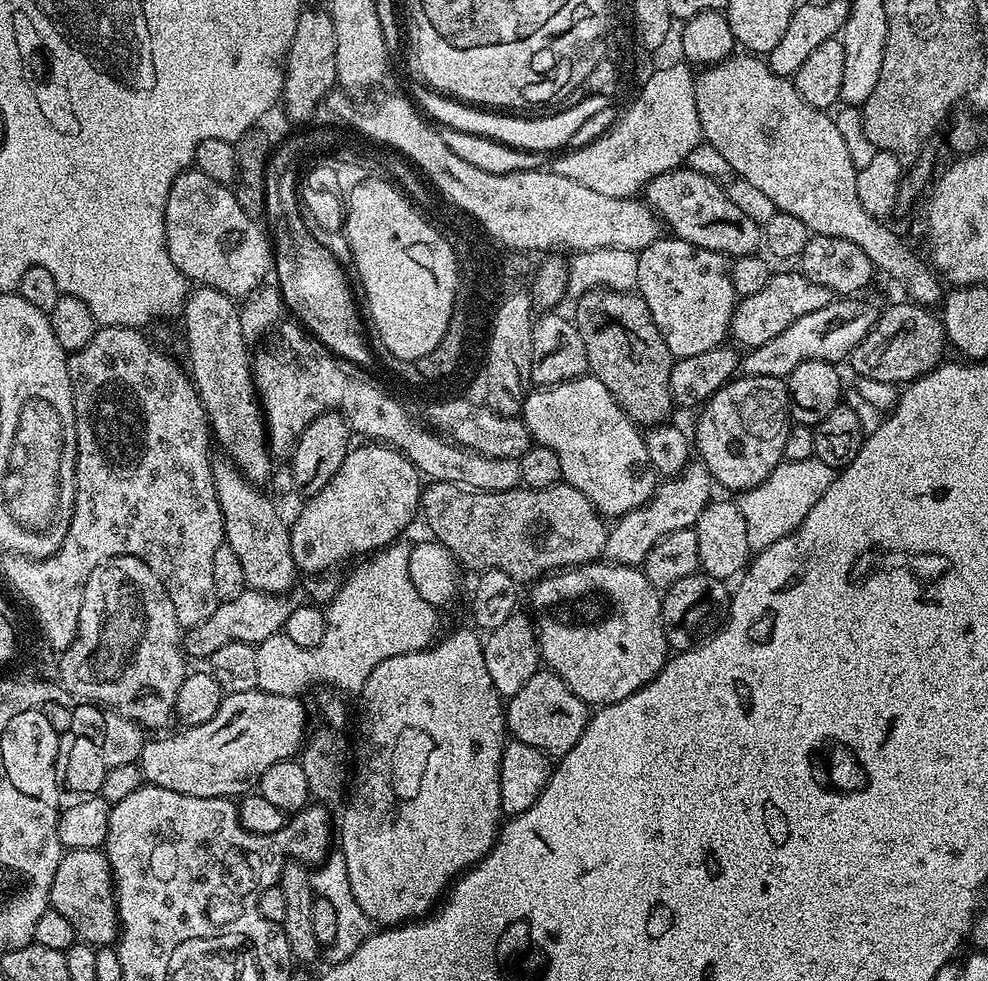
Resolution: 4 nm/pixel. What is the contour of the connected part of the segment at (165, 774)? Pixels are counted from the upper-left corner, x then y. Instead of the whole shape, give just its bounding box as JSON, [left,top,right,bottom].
[138,692,309,802]

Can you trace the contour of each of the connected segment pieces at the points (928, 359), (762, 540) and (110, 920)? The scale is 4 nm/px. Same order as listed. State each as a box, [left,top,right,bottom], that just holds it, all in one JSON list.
[[850,302,949,386],[738,460,837,553],[48,848,120,946]]

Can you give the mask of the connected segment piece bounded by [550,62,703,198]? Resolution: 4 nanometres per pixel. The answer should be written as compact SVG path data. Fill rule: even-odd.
M679 63L649 71L643 81L643 96L635 107L629 106L631 113L619 117L616 125L606 134L602 134L602 138L590 142L590 146L565 151L565 156L557 155L557 160L550 164L551 171L566 178L574 178L574 182L582 182L582 186L587 186L589 190L595 190L598 194L606 194L610 198L626 198L635 197L651 180L658 178L658 174L681 167L694 146L702 141L703 132L701 120L698 118L693 69L687 63Z

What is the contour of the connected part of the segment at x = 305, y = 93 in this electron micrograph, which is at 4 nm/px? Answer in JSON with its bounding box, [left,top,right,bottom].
[282,7,337,120]

